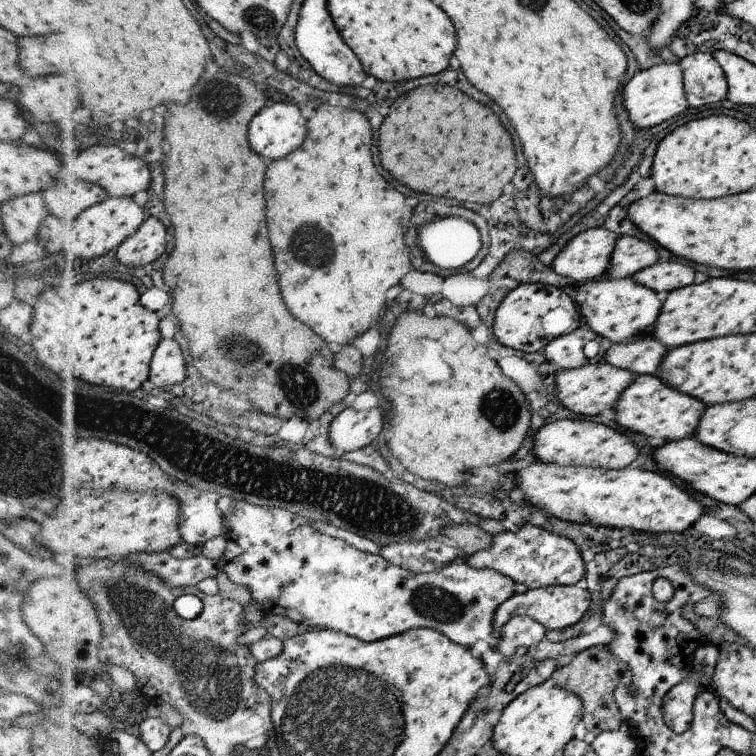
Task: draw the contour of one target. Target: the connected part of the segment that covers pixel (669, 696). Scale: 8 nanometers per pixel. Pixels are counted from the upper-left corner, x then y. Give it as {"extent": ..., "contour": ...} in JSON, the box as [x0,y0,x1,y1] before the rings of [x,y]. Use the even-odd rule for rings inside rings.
{"extent":[661,672,709,733],"contour":[[[696,672],[686,680],[678,683],[664,695],[661,702],[663,721],[675,733],[686,732],[693,721],[693,704],[698,691],[708,688],[709,679]]]}

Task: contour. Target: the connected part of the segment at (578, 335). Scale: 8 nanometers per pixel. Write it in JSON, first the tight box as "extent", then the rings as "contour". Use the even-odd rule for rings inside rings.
{"extent":[544,328,612,369],"contour":[[[579,328],[574,332],[559,336],[544,347],[546,362],[563,369],[573,369],[588,363],[596,363],[603,358],[607,348],[612,344],[607,338],[597,335],[591,329]],[[589,340],[596,340],[600,345],[598,355],[592,360],[586,358],[583,347]]]}

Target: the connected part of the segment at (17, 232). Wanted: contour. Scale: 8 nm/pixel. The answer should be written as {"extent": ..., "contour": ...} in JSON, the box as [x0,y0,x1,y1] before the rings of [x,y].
{"extent":[1,192,49,245],"contour":[[[43,192],[28,193],[8,200],[1,205],[1,217],[3,222],[3,232],[8,240],[14,245],[22,244],[27,240],[34,239],[41,227],[42,221],[49,215],[46,203],[43,199]]]}

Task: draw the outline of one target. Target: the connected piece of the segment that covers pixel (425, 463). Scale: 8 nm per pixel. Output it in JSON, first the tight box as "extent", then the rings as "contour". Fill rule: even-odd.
{"extent":[380,312,532,487],"contour":[[[402,312],[394,322],[394,328],[392,328],[388,342],[386,342],[386,356],[382,356],[382,362],[380,362],[380,388],[388,388],[386,396],[392,396],[392,408],[389,408],[390,412],[386,410],[390,414],[388,416],[390,418],[389,432],[392,432],[387,446],[394,458],[408,472],[422,476],[422,478],[428,478],[428,480],[437,480],[446,486],[460,487],[464,485],[464,477],[470,466],[494,466],[494,464],[512,457],[512,454],[520,448],[520,444],[530,428],[530,416],[532,416],[530,404],[528,404],[526,396],[522,394],[522,390],[514,384],[514,380],[504,376],[498,363],[489,355],[488,349],[474,340],[469,329],[463,323],[452,320],[452,318],[444,318],[444,316],[426,318],[424,314],[418,314],[418,312]]]}

